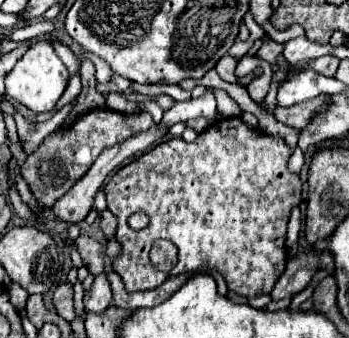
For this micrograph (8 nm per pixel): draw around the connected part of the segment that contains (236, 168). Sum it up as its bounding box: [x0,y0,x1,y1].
[105,118,301,298]

